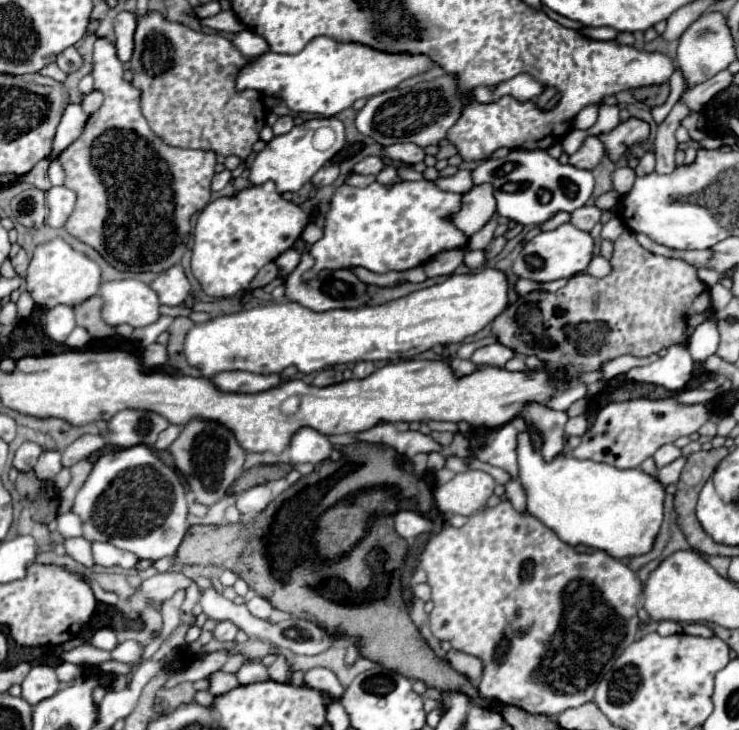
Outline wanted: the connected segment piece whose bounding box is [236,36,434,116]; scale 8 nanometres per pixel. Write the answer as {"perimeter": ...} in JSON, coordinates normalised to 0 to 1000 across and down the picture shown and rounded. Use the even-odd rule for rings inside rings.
{"perimeter":[[[430,49],[403,74],[360,71],[341,88],[325,96],[319,112],[322,123],[344,121],[355,129],[379,129],[382,140],[398,153],[422,153],[433,159],[452,159],[465,148],[474,148],[484,134],[501,134],[520,123],[536,121],[541,112],[574,101],[585,93],[585,82],[576,74],[528,74],[501,66],[487,58],[457,58],[444,49]]]}

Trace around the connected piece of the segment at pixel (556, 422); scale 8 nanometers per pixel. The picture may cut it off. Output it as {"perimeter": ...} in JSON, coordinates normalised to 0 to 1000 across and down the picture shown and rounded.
{"perimeter":[[[720,553],[712,556],[706,570],[725,584],[725,589],[733,595],[733,614],[731,622],[736,630],[750,630],[758,622],[766,622],[763,611],[763,584],[769,578],[766,564],[742,562],[736,553]]]}

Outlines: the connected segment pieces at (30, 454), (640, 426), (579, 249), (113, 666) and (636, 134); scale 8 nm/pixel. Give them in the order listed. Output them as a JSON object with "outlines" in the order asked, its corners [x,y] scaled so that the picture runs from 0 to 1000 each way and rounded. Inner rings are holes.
{"outlines":[[[[32,605],[32,608],[24,614],[22,625],[19,625],[19,641],[22,641],[24,647],[41,647],[41,644],[49,638],[49,630],[51,630],[54,619],[57,619],[57,614],[54,614],[51,608],[46,608],[46,605]]],[[[863,545],[850,551],[825,551],[809,564],[804,581],[788,597],[785,611],[777,614],[771,622],[782,630],[796,627],[834,641],[863,641],[893,611],[915,605],[920,597],[934,597],[945,592],[958,570],[961,562],[955,553],[920,553],[915,545]]],[[[771,304],[755,310],[747,318],[731,318],[717,332],[709,334],[706,345],[696,359],[696,375],[704,381],[717,381],[725,386],[742,386],[755,381],[774,381],[782,373],[790,373],[804,351],[804,326],[798,318],[774,310]]],[[[143,904],[143,907],[133,910],[130,915],[138,921],[154,921],[154,923],[173,923],[173,918],[176,918],[173,910],[165,910],[160,904]]],[[[858,159],[842,164],[831,178],[820,184],[809,184],[812,195],[817,197],[817,208],[828,222],[836,222],[842,214],[847,214],[847,208],[855,200],[877,192],[877,186],[880,186],[880,170]]]]}

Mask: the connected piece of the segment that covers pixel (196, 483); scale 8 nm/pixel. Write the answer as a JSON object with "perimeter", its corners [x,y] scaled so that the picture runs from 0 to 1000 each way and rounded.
{"perimeter":[[[260,575],[246,586],[241,603],[230,611],[230,622],[235,625],[235,636],[244,647],[252,647],[252,658],[257,671],[263,674],[263,685],[276,693],[287,693],[298,688],[319,655],[327,649],[327,636],[333,619],[322,611],[317,595],[292,578]]]}

